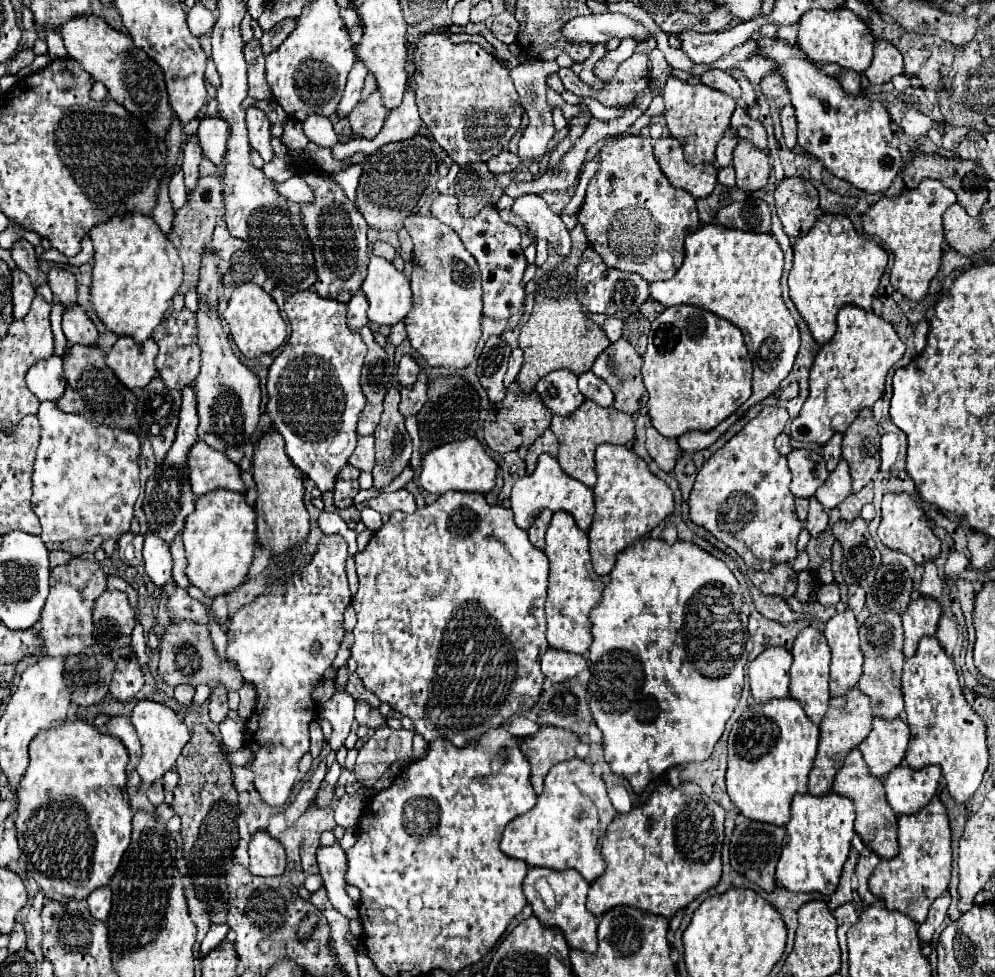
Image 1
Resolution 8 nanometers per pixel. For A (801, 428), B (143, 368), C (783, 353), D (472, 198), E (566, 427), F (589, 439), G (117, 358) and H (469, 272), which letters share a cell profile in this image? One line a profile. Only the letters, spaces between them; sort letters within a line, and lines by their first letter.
A
B G
C
D
E F
H

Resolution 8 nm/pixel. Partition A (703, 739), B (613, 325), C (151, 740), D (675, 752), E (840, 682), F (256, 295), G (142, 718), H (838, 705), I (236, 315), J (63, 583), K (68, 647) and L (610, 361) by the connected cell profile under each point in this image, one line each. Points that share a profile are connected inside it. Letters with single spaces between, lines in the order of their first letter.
A D
B
C G
E
F I
H
J K
L

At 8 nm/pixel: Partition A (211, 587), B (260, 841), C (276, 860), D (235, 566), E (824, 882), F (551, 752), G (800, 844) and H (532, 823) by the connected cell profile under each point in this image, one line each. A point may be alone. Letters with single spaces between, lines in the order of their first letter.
A D
B C
E G
F
H

